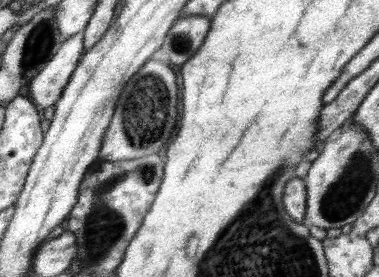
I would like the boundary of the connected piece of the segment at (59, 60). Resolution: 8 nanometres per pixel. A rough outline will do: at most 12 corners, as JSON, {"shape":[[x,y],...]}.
{"shape":[[83,32],[64,40],[24,91],[58,104],[85,55]]}

